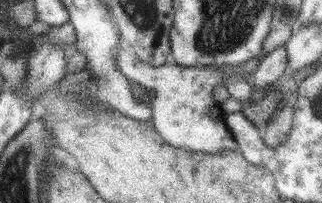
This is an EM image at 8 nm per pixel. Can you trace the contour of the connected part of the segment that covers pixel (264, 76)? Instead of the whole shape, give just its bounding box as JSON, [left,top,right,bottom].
[246,46,287,88]

